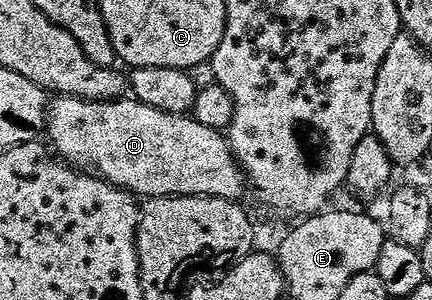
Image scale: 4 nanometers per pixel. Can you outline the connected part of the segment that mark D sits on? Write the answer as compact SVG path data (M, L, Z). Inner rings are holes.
M76 97L54 98L49 108L47 139L48 135L50 141L53 142L54 149L52 148L52 150L56 152L64 162L78 169L88 169L90 172L100 175L102 179L113 184L114 187L120 187L123 191L132 191L133 194L138 197L172 199L178 195L206 195L212 199L232 199L234 201L241 201L244 200L244 195L247 195L245 172L241 170L241 166L237 163L237 159L233 155L232 149L229 147L229 140L222 132L216 131L215 129L207 129L207 125L199 125L199 121L189 115L172 115L171 113L163 113L159 109L151 109L151 105L143 105L132 97L112 99L106 103L92 103L86 99L78 99Z

